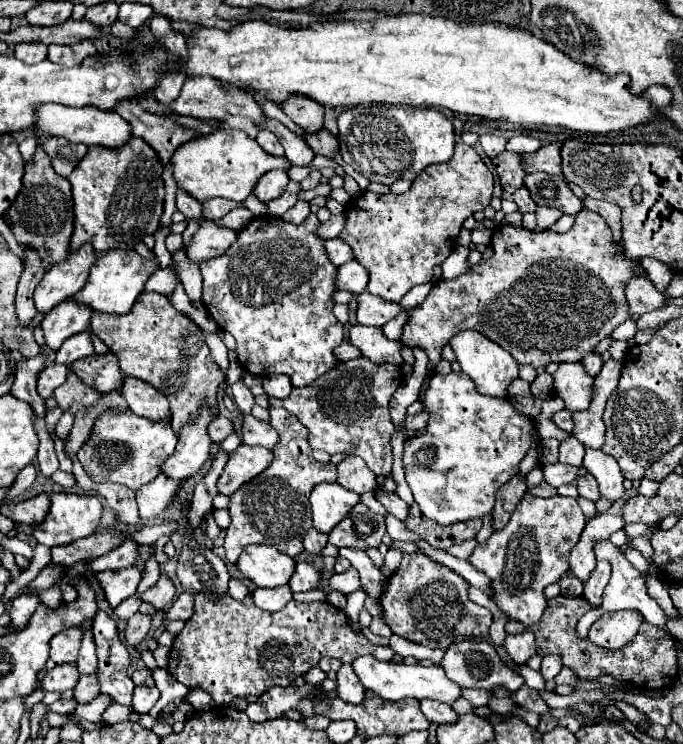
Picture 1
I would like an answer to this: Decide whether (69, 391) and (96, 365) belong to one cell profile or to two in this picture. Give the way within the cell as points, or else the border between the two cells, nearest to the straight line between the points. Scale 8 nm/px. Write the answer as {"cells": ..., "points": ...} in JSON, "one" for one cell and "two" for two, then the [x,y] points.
{"cells":"two","points":[[69,371],[75,372],[80,377],[80,380],[84,382],[84,384],[91,386],[94,390],[97,390],[97,393],[100,393],[101,395]]}

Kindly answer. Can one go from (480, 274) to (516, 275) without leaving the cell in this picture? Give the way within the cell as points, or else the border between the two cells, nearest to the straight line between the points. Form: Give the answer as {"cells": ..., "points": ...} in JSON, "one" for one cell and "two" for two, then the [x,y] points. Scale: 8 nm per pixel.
{"cells":"one","points":[[498,277]]}

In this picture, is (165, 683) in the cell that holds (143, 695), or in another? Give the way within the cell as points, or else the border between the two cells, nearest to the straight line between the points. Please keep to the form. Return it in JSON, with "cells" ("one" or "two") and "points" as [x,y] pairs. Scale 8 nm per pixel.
{"cells":"two","points":[[149,714],[152,708],[156,705],[156,702],[158,702],[158,700],[160,699],[160,691],[158,690],[158,688],[156,688],[155,685]]}

